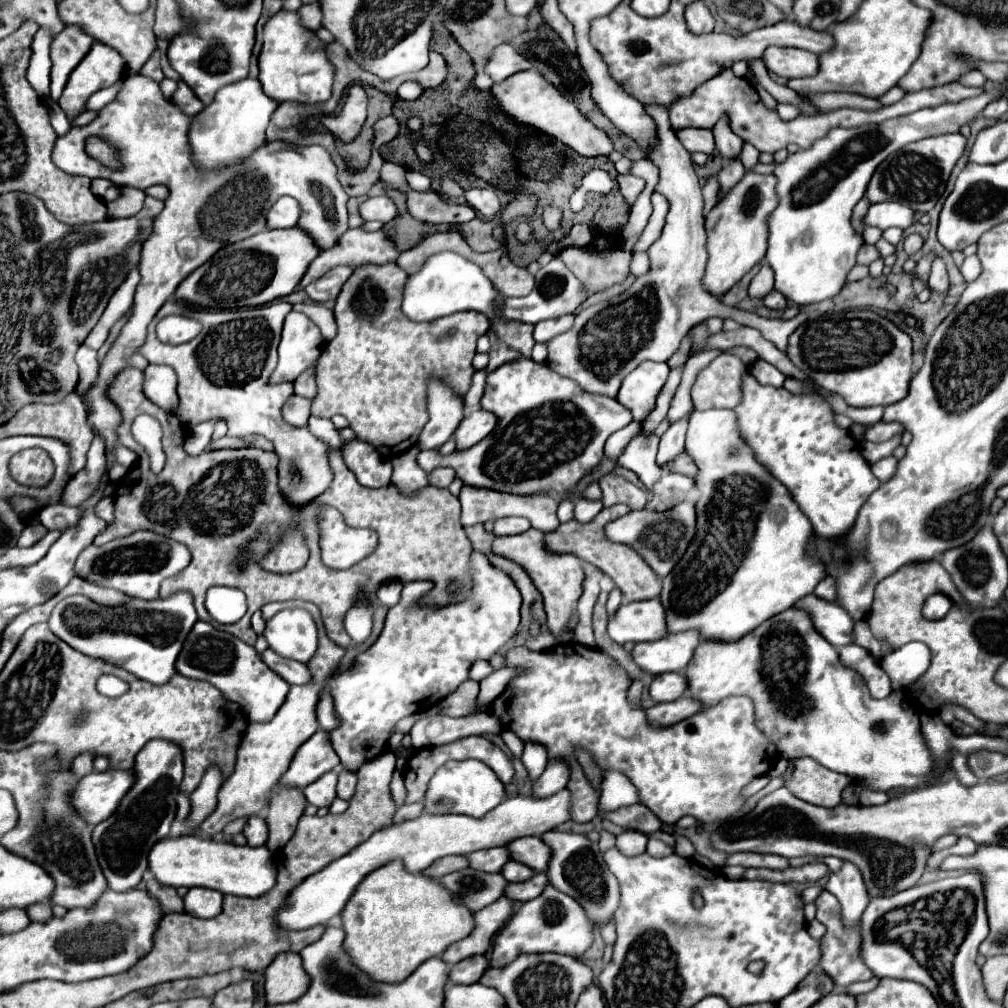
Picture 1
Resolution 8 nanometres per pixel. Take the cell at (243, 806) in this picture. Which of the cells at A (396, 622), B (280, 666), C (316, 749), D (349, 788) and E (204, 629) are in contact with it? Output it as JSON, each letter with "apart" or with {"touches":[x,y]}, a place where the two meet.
{"A":{"touches":[328,677]},"B":{"touches":[310,674]},"C":{"touches":[294,755]},"D":"apart","E":{"touches":[277,710]}}

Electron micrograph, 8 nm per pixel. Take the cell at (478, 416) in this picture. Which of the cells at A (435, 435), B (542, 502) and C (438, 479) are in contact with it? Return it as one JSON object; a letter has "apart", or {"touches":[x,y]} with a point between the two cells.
{"A":{"touches":[459,424]},"B":"apart","C":"apart"}

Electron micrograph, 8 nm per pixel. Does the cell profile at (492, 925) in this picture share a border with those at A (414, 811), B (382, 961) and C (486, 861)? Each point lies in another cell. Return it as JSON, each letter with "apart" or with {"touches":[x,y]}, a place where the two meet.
{"A":"apart","B":{"touches":[464,937]},"C":"apart"}

